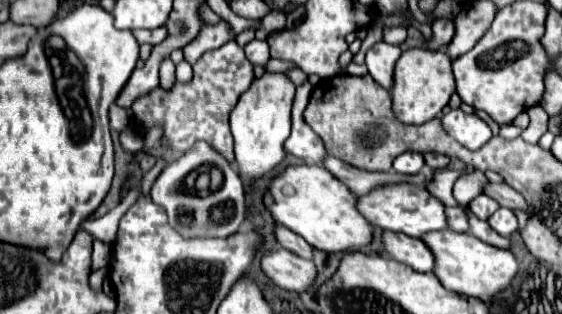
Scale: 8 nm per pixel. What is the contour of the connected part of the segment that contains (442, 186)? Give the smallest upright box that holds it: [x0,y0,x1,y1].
[426,168,473,206]

